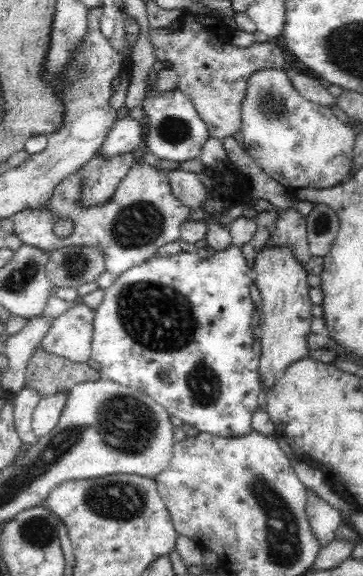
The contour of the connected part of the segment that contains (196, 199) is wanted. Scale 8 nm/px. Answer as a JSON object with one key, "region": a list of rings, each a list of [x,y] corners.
{"region":[[[182,169],[168,171],[168,183],[170,183],[172,195],[190,209],[192,207],[198,209],[206,201],[206,189],[196,173],[188,173]]]}

